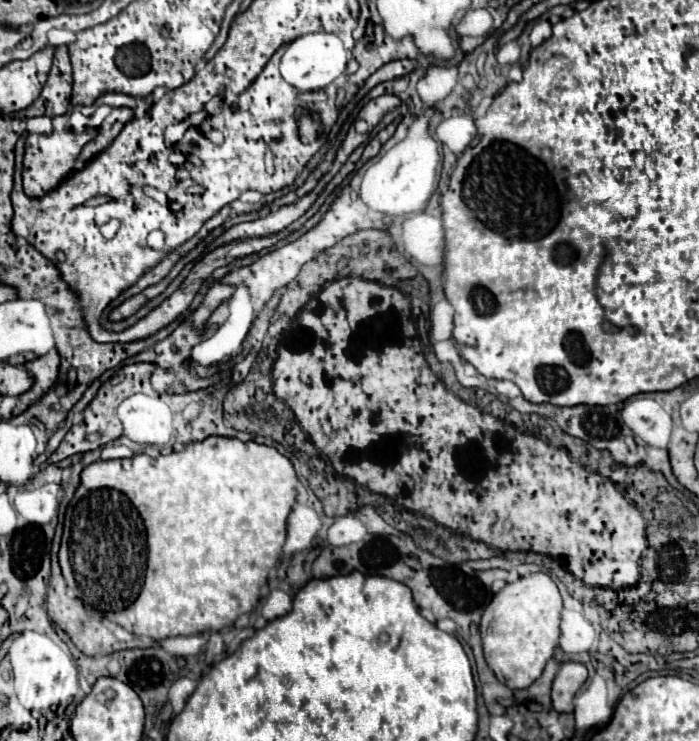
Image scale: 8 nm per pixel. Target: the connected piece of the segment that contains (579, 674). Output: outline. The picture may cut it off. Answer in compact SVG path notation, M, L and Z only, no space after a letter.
M564 663L558 671L552 687L552 705L560 713L572 713L572 699L578 689L584 685L588 677L588 669L582 663Z

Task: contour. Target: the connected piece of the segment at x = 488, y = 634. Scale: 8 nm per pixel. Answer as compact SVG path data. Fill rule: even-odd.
M546 573L522 577L494 595L480 621L480 635L486 663L496 673L498 681L506 683L510 689L526 689L542 675L548 659L558 647L560 611L560 591Z

